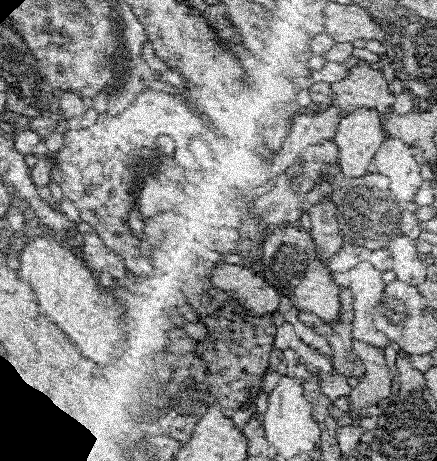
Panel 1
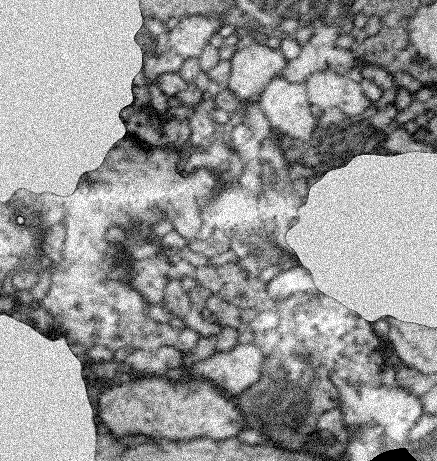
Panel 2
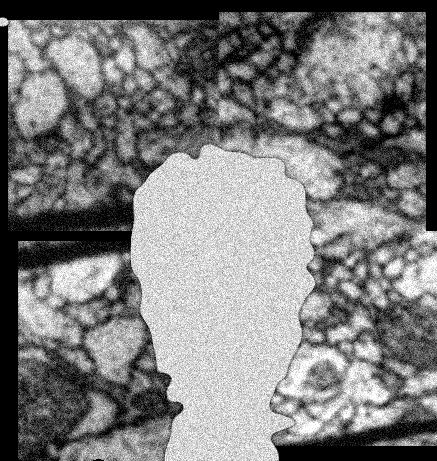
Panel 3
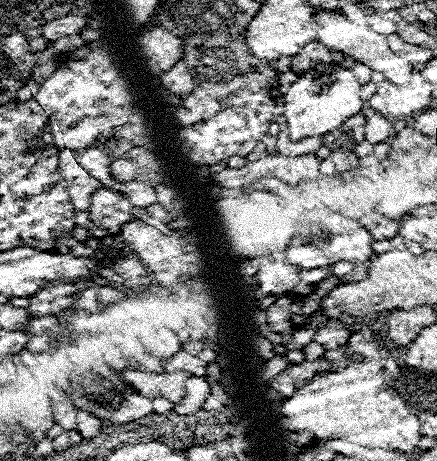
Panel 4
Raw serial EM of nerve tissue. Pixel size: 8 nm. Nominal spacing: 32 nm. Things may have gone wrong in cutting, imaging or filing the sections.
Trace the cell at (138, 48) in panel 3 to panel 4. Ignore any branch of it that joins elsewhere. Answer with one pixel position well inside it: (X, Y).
(169, 384)

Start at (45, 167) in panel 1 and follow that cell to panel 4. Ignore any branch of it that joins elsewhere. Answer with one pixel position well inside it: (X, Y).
(69, 25)

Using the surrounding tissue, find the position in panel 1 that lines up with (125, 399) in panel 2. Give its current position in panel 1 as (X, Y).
(52, 260)

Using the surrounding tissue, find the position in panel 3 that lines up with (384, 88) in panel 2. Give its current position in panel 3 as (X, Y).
(379, 268)

